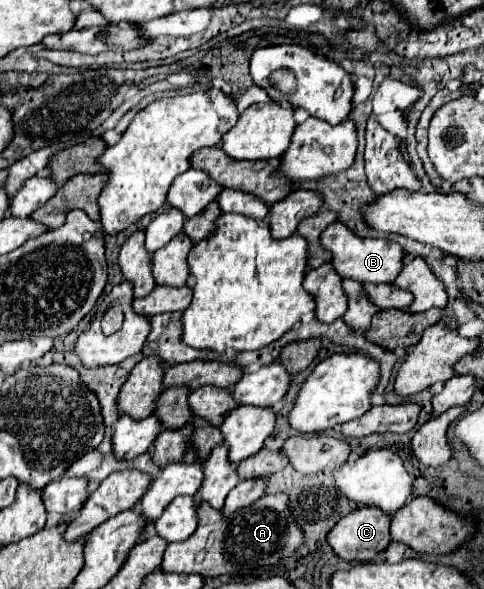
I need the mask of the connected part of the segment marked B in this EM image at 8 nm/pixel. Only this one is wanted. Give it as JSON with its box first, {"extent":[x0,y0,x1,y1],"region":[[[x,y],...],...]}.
{"extent":[321,221,403,283],"region":[[[335,221],[323,231],[321,245],[333,253],[333,265],[343,279],[355,279],[361,283],[393,283],[403,269],[403,247],[389,239],[365,239],[347,229],[345,223]]]}

